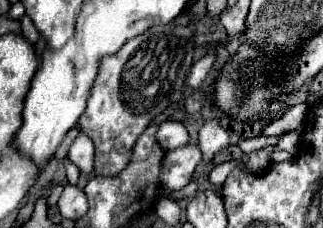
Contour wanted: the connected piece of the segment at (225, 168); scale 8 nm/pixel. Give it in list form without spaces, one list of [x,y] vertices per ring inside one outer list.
[[[232,159],[232,161],[226,161],[226,163],[216,165],[216,167],[210,171],[210,183],[212,183],[212,185],[216,185],[216,187],[224,185],[224,183],[226,183],[226,179],[228,179],[228,175],[234,171],[234,167],[236,167],[236,161],[234,161],[234,159]]]

